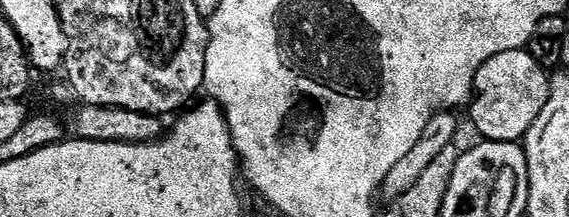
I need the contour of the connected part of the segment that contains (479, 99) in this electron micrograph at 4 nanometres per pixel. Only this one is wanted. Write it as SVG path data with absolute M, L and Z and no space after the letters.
M525 49L500 53L483 64L474 74L469 103L470 120L480 138L489 142L521 141L547 102L545 74Z

